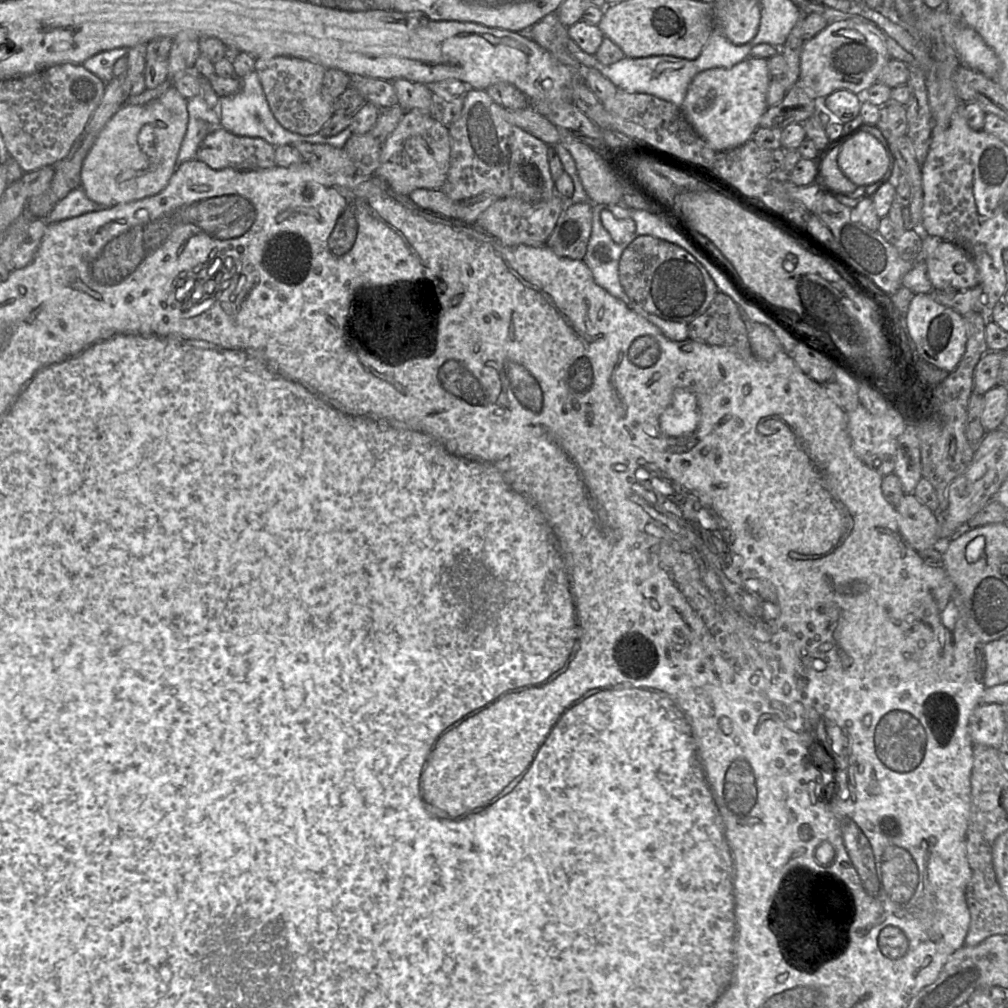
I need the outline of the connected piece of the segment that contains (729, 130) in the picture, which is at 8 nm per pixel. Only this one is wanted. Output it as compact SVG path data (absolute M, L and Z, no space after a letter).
M747 57L731 68L710 68L690 82L681 110L696 133L715 152L737 148L750 139L767 110L767 91L771 75L767 59Z

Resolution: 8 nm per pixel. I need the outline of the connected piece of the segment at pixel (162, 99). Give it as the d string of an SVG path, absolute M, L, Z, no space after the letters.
M174 86L146 104L124 104L100 131L83 161L80 187L87 197L113 207L161 192L177 168L188 118L187 99Z

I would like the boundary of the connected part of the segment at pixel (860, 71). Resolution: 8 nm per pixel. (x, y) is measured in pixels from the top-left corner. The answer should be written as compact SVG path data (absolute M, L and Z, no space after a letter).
M856 20L829 23L821 32L804 42L800 54L799 85L817 101L834 91L845 89L859 94L877 82L890 55L883 40Z

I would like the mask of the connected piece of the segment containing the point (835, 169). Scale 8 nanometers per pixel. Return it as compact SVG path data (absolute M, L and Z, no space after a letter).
M843 142L832 145L823 153L818 174L818 181L821 186L829 187L841 194L853 192L857 187L860 187L850 181L838 166L837 157Z

